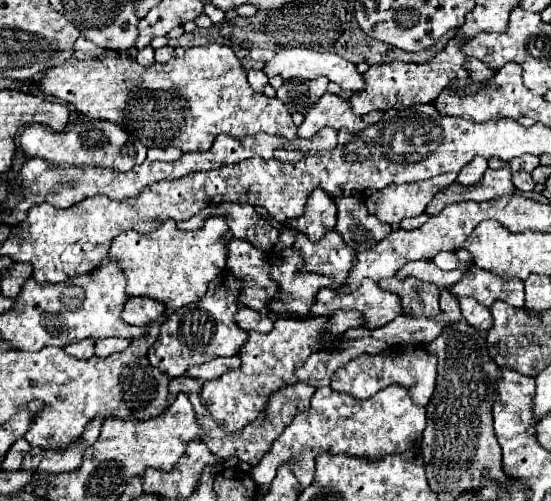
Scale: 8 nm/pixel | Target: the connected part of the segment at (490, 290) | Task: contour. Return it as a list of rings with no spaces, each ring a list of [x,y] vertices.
[[[471,266],[463,278],[449,288],[449,292],[457,298],[473,296],[479,304],[491,308],[495,300],[503,300],[515,308],[521,308],[525,302],[523,282],[519,278],[497,278],[487,270]]]

